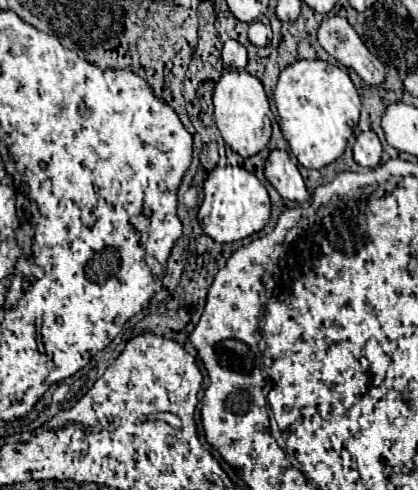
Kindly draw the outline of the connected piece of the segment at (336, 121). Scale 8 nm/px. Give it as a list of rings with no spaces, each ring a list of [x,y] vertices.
[[[295,61],[279,75],[273,91],[279,113],[279,127],[287,139],[299,165],[305,169],[321,169],[339,159],[347,147],[347,139],[359,121],[361,99],[349,75],[327,61]]]

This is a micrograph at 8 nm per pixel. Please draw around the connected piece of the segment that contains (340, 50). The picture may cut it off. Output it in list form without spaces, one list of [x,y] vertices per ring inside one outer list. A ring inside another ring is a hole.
[[[339,15],[327,17],[321,23],[317,37],[321,47],[347,69],[353,69],[363,79],[363,83],[375,87],[385,81],[383,63],[371,55],[347,19]]]

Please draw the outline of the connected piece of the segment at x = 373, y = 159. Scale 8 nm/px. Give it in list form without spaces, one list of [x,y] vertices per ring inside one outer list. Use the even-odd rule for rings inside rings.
[[[373,131],[361,133],[353,145],[353,157],[361,167],[377,167],[381,161],[381,153],[381,141]]]

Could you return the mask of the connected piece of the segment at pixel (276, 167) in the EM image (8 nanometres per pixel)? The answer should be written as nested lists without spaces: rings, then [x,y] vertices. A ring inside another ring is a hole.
[[[275,149],[269,153],[265,163],[265,177],[283,199],[299,201],[299,203],[311,199],[301,173],[297,165],[291,161],[287,151]]]

